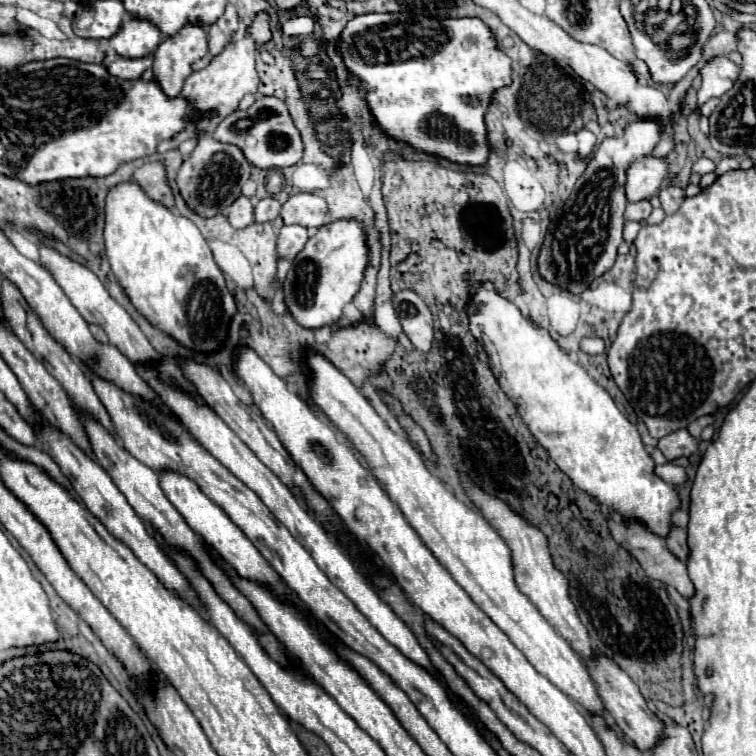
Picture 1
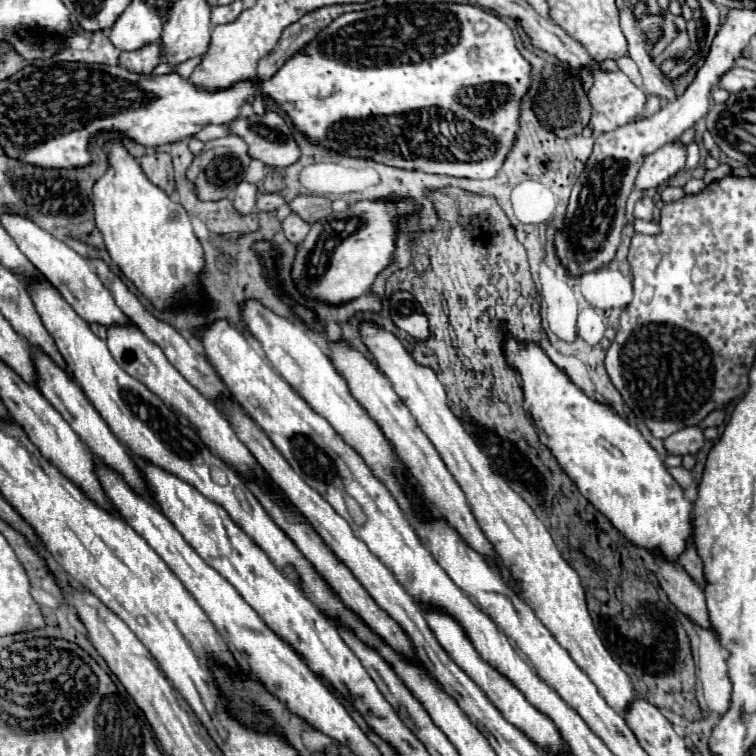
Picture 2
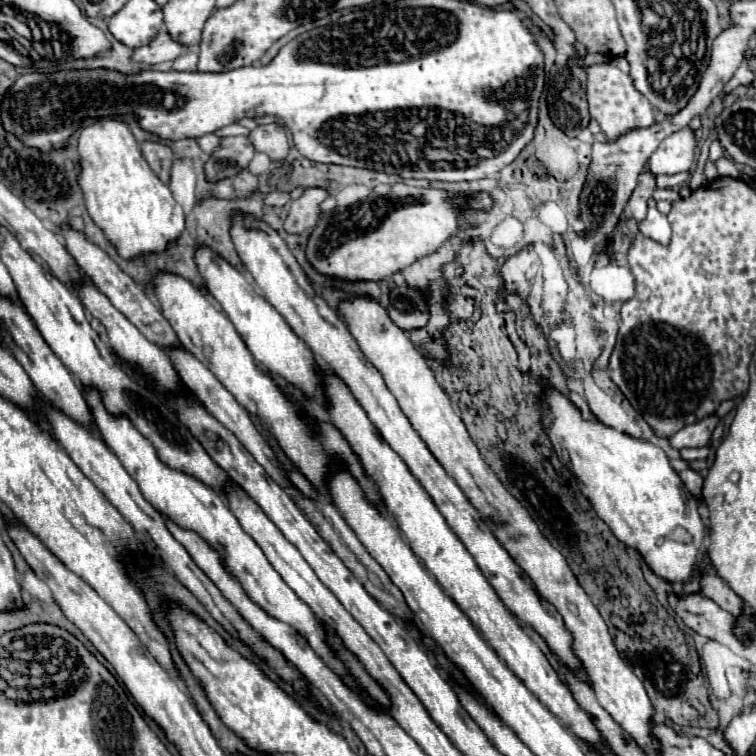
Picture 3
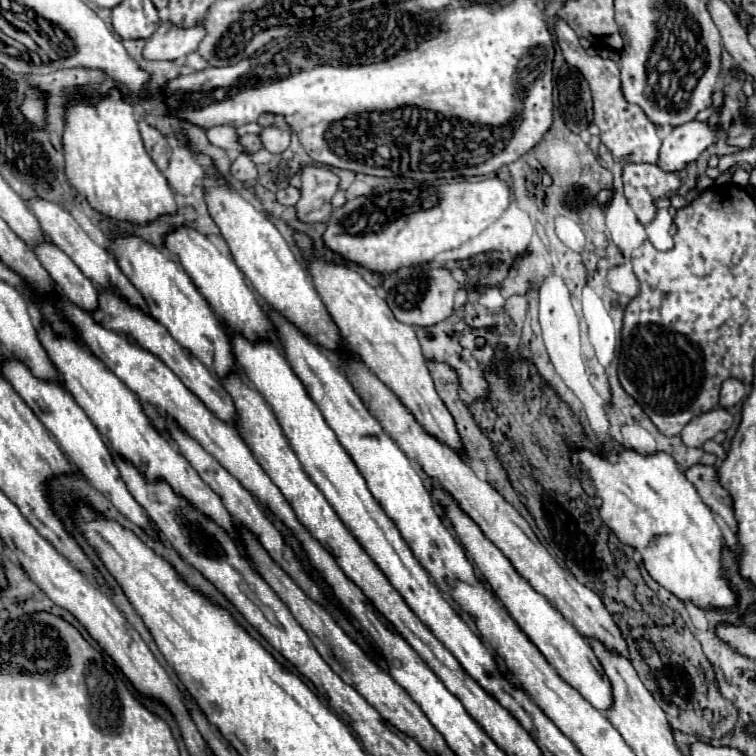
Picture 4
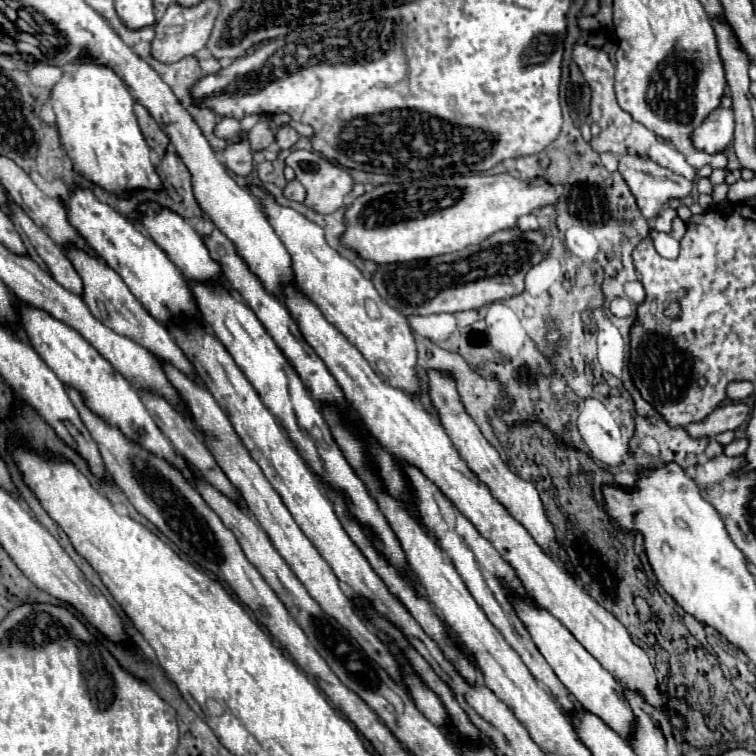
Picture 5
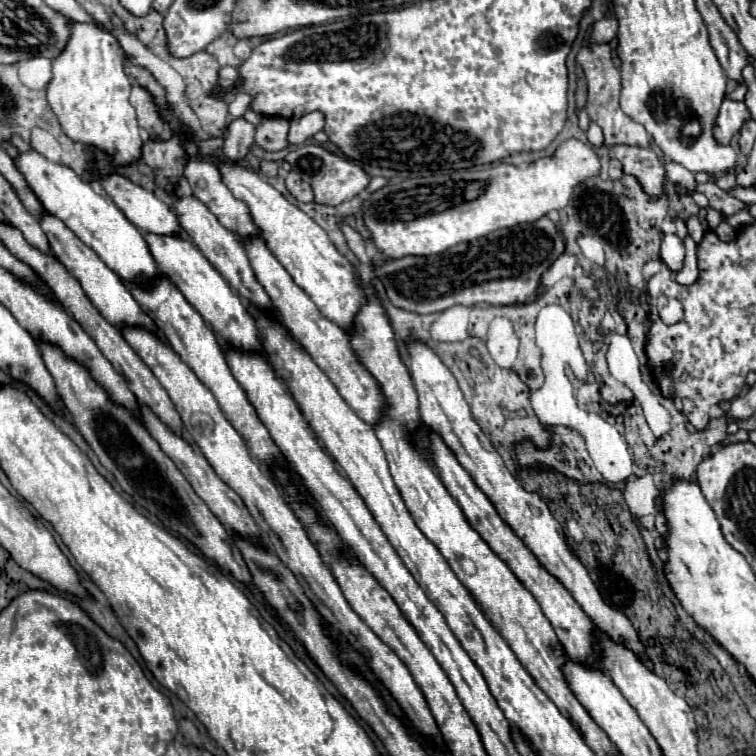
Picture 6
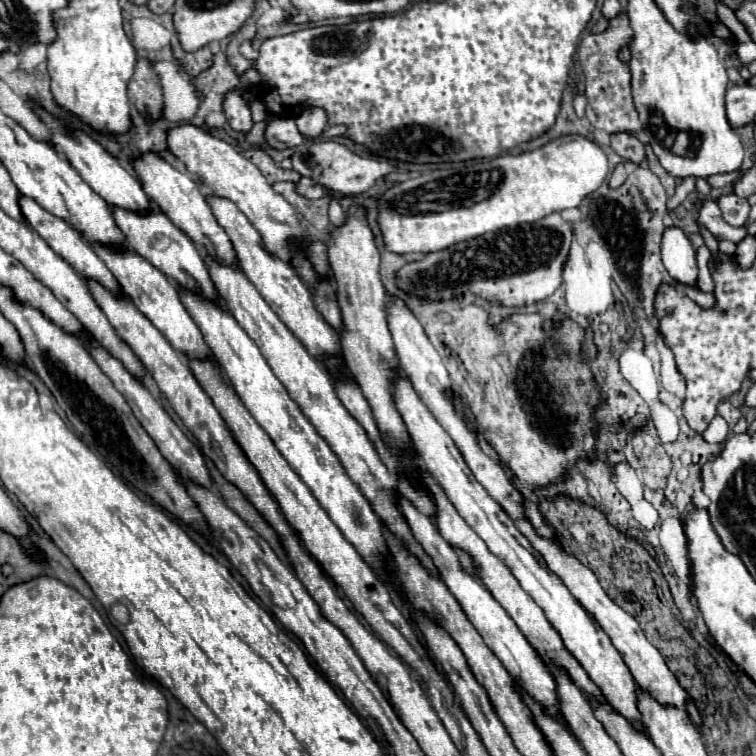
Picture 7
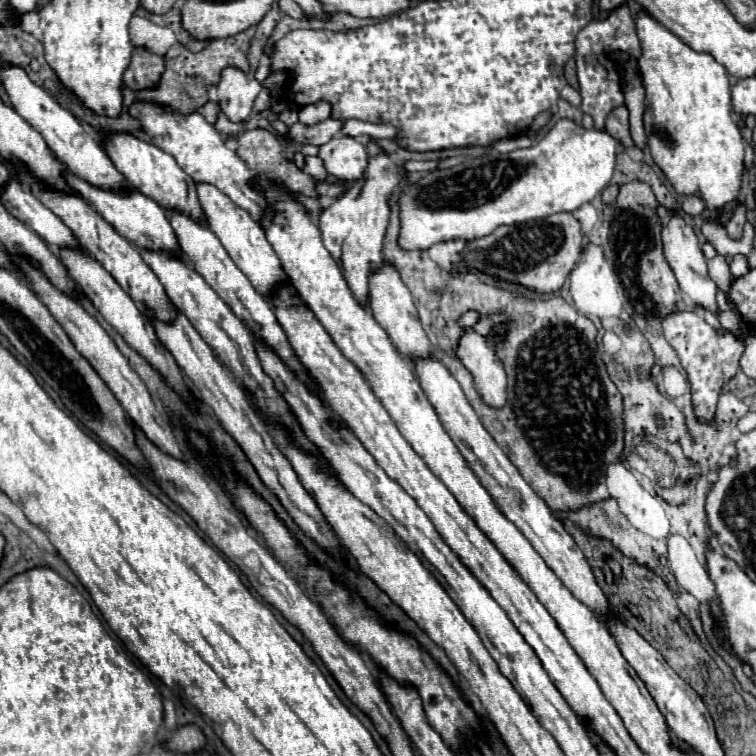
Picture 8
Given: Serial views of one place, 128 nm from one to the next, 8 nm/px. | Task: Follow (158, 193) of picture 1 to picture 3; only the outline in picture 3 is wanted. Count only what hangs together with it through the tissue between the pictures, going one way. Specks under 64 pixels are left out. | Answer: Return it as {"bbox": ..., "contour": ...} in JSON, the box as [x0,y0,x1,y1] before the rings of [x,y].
{"bbox":[140,140,172,182],"contour":[[[144,140],[140,144],[144,158],[148,160],[148,164],[152,166],[152,170],[158,174],[158,178],[162,182],[168,182],[170,178],[170,166],[172,166],[172,150],[166,144],[158,144],[152,140]]]}

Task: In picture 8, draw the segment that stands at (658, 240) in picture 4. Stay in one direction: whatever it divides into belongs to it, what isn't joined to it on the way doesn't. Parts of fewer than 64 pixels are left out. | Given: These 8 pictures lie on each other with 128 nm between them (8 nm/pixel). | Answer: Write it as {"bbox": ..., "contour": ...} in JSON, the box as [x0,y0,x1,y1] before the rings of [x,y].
{"bbox":[662,214,718,316],"contour":[[[678,214],[670,216],[668,224],[662,230],[662,242],[664,242],[664,256],[666,256],[672,272],[676,274],[676,280],[678,280],[682,292],[688,294],[696,306],[710,310],[714,316],[718,316],[718,304],[716,304],[718,288],[716,288],[714,280],[708,276],[708,262],[698,244],[698,238],[682,216],[678,216]]]}

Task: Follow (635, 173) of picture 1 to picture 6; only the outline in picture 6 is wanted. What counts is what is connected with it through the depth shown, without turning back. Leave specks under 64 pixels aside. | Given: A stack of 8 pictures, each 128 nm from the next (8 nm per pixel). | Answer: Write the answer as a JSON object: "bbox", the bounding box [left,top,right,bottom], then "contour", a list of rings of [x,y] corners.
{"bbox":[716,98,750,142],"contour":[[[724,98],[722,108],[720,108],[720,116],[716,120],[716,138],[720,138],[720,142],[730,142],[732,136],[736,132],[740,132],[740,128],[748,120],[750,120],[750,110],[744,100],[736,102],[736,100]]]}

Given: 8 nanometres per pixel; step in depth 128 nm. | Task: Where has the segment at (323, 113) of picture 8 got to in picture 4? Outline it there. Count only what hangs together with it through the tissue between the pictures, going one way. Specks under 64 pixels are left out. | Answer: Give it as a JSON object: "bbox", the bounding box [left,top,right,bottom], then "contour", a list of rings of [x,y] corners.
{"bbox":[260,126,290,154],"contour":[[[268,126],[264,128],[264,132],[260,134],[262,144],[268,152],[272,154],[280,154],[290,146],[290,132],[288,130],[280,130],[276,126]]]}

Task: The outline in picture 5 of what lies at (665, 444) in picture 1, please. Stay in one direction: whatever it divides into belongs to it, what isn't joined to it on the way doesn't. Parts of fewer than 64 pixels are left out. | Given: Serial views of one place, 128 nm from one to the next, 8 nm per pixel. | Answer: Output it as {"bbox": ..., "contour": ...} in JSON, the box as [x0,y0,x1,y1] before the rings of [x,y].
{"bbox":[688,402,750,436],"contour":[[[730,402],[724,406],[718,406],[704,422],[696,422],[692,426],[688,426],[688,434],[692,436],[700,436],[700,434],[720,434],[724,430],[736,430],[750,414],[748,404],[744,402]]]}

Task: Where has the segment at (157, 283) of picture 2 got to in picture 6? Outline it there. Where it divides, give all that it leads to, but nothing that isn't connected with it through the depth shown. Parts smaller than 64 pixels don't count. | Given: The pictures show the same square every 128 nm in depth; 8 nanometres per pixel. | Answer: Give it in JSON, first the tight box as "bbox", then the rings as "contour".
{"bbox":[48,22,142,164],"contour":[[[74,22],[70,26],[70,38],[62,54],[52,60],[52,80],[48,84],[48,104],[58,116],[62,130],[72,140],[78,140],[86,146],[102,148],[108,156],[116,160],[116,164],[128,164],[132,160],[138,160],[142,154],[140,126],[136,122],[134,108],[128,100],[132,80],[124,70],[126,60],[128,60],[128,54],[124,52],[116,34],[110,28],[106,28],[104,24],[94,24],[94,22]]]}

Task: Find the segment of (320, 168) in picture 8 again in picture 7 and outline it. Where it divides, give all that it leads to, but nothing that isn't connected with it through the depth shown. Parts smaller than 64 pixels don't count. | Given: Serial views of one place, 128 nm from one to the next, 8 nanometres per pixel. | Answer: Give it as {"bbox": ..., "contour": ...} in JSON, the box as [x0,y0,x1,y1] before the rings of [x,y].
{"bbox":[326,188,344,224],"contour":[[[326,188],[326,194],[332,196],[332,202],[330,202],[330,220],[334,224],[342,224],[344,222],[344,210],[342,210],[342,206],[338,204],[338,200],[334,198],[334,192],[330,188]]]}

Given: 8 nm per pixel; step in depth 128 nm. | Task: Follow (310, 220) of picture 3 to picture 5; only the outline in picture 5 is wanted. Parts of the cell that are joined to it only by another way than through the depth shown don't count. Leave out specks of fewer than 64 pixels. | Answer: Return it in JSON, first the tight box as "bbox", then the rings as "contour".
{"bbox":[284,150,354,214],"contour":[[[292,150],[290,156],[284,162],[286,162],[286,166],[290,166],[296,172],[296,178],[304,184],[304,188],[308,192],[304,204],[308,208],[320,212],[320,214],[332,214],[340,206],[344,206],[346,196],[354,188],[354,178],[350,176],[350,172],[346,168],[326,160],[320,152],[314,152],[314,150]]]}

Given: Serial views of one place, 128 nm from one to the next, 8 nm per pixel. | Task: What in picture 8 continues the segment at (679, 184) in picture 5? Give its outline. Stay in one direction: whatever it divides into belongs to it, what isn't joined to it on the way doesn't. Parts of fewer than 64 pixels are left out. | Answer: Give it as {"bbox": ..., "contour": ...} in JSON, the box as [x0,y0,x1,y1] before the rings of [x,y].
{"bbox":[606,106,634,148],"contour":[[[616,106],[616,108],[608,114],[608,118],[606,118],[606,130],[608,130],[614,138],[618,138],[624,148],[634,146],[634,142],[632,142],[632,138],[630,138],[630,132],[628,132],[628,110],[626,110],[626,106]]]}

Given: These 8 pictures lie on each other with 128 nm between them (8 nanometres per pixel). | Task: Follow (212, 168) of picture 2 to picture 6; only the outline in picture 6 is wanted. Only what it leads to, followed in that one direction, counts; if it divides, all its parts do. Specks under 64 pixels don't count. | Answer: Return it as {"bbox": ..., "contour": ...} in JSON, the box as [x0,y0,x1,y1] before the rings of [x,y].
{"bbox":[256,116,290,150],"contour":[[[264,116],[256,128],[256,144],[264,150],[284,150],[290,146],[288,142],[290,122],[286,118]]]}

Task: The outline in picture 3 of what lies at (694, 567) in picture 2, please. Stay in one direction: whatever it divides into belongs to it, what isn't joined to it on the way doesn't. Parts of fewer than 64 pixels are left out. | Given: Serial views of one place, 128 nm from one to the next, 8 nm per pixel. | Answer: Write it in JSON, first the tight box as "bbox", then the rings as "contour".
{"bbox":[702,572,744,618],"contour":[[[708,572],[702,578],[702,594],[710,600],[714,600],[720,608],[728,610],[732,616],[740,618],[744,612],[744,600],[714,572]]]}

